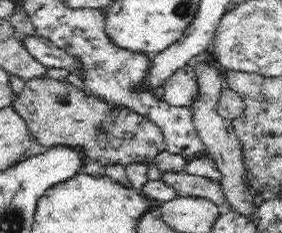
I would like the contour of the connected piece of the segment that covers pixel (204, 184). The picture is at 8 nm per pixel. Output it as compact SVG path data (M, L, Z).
M166 172L162 180L168 181L168 184L178 190L182 197L203 198L212 204L215 204L222 210L227 204L227 198L220 186L219 181L206 177L192 176L185 172L172 174Z

